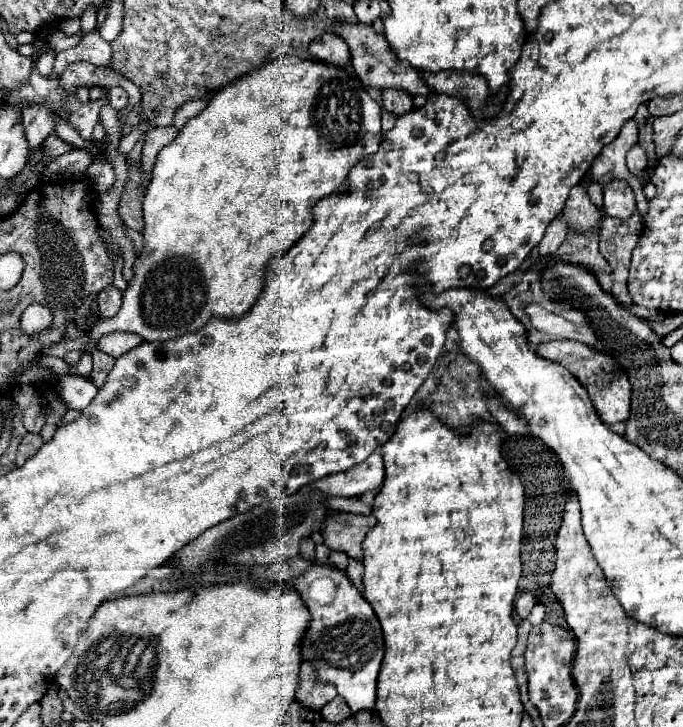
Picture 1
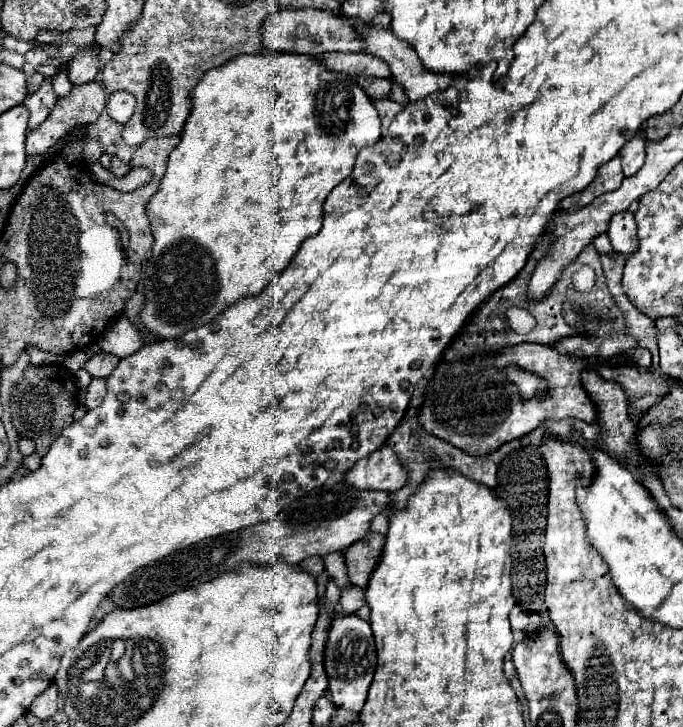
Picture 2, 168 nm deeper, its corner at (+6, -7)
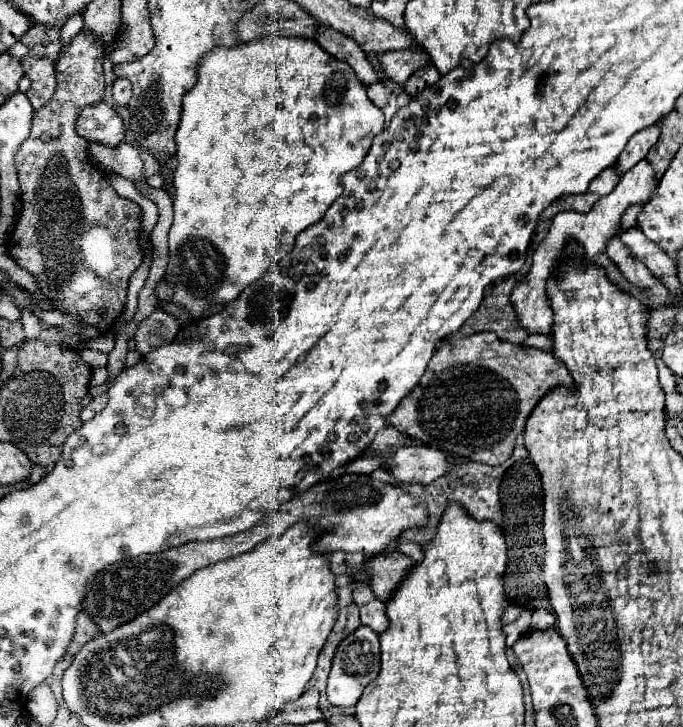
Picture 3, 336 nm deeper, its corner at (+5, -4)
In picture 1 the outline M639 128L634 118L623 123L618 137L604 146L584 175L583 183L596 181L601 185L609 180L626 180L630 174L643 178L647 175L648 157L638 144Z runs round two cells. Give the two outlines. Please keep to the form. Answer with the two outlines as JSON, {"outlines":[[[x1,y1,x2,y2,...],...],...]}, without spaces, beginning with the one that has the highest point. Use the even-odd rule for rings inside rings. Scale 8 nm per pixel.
{"outlines":[[[634,118,623,123,618,137,604,146,595,157,591,168,584,175,583,183,596,181,601,185,609,180,626,180,630,177,630,171,626,164,627,152,638,144,639,128]],[[639,144,633,145,627,152,626,164,630,174,635,175,635,177,643,178,647,175,648,157]]]}

